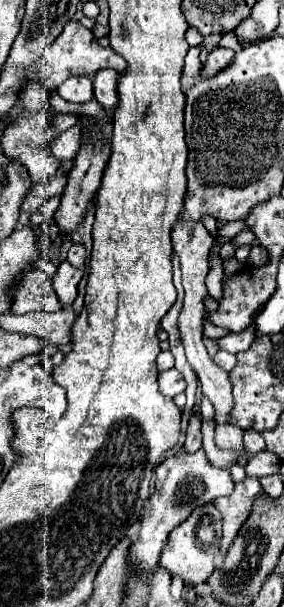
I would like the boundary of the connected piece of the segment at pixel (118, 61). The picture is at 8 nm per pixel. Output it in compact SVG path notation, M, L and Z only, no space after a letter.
M68 21L68 25L64 25L64 31L56 37L56 41L52 41L52 45L48 45L44 49L36 67L40 71L42 85L46 87L48 93L52 93L66 79L70 79L74 75L94 77L100 69L114 69L118 73L124 73L124 69L128 69L128 63L124 61L124 57L114 53L110 47L102 47L90 29L82 27L78 21Z

